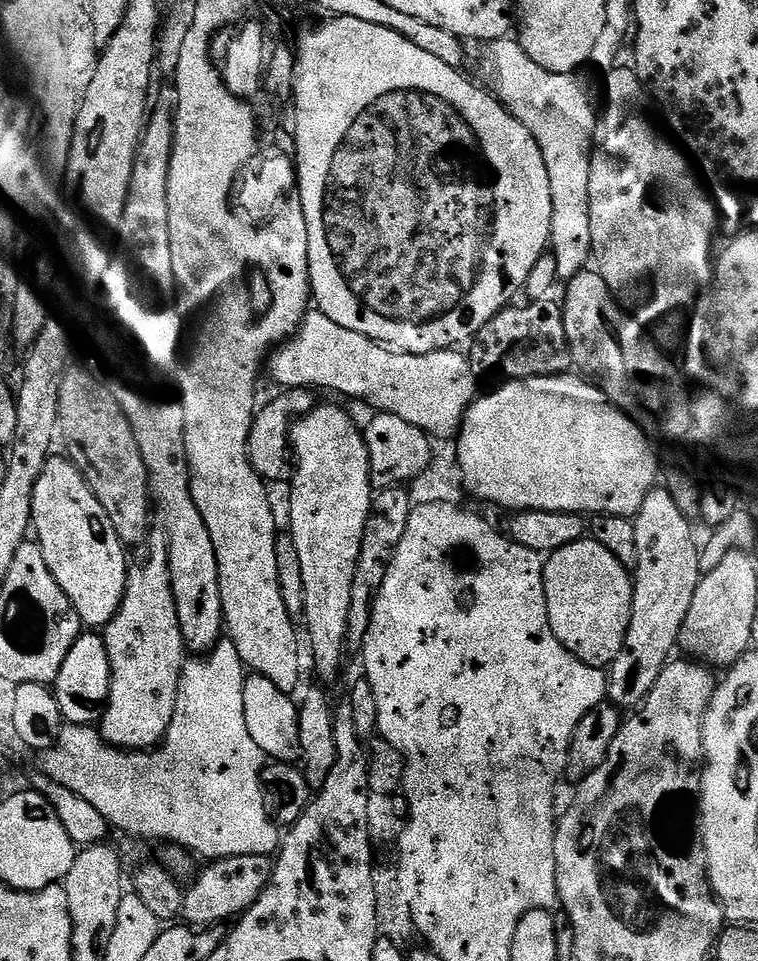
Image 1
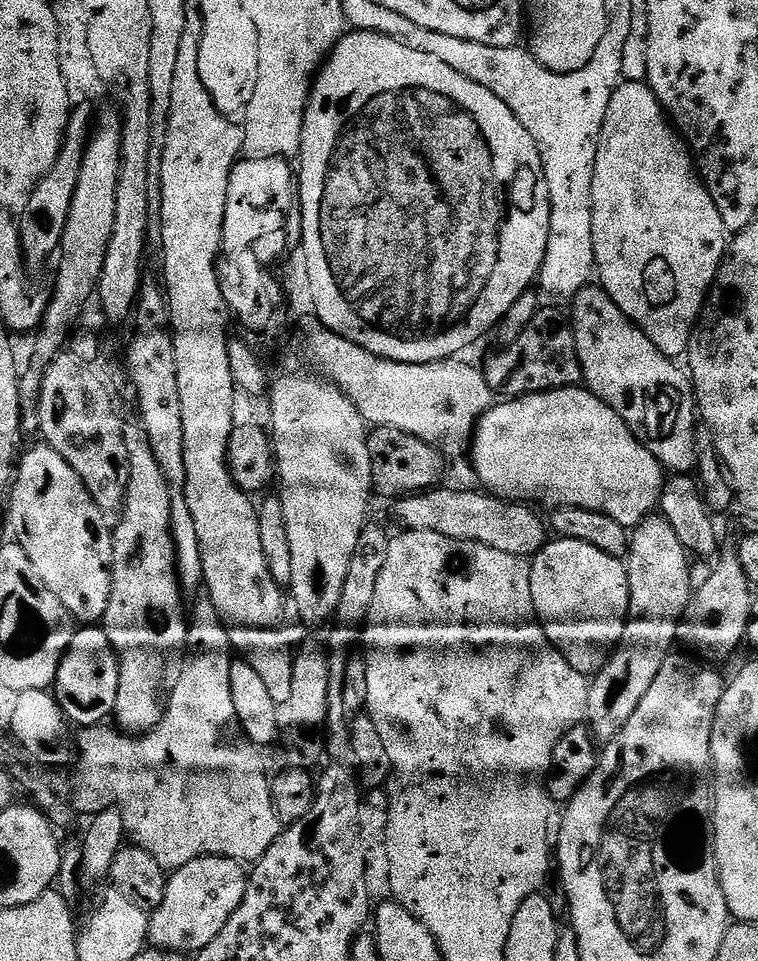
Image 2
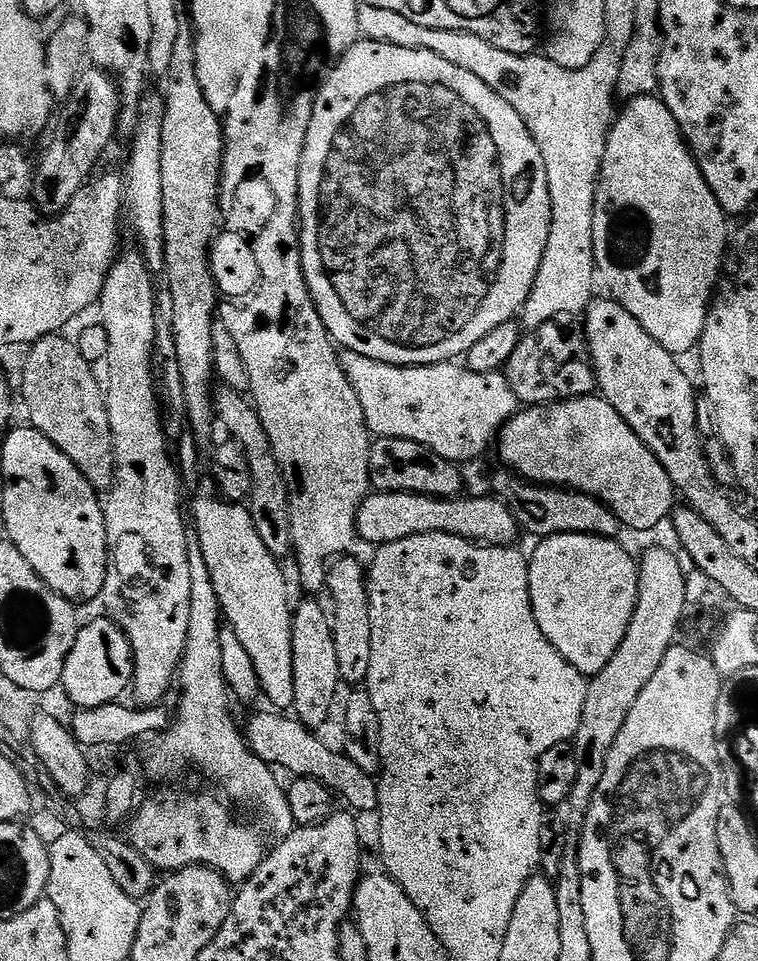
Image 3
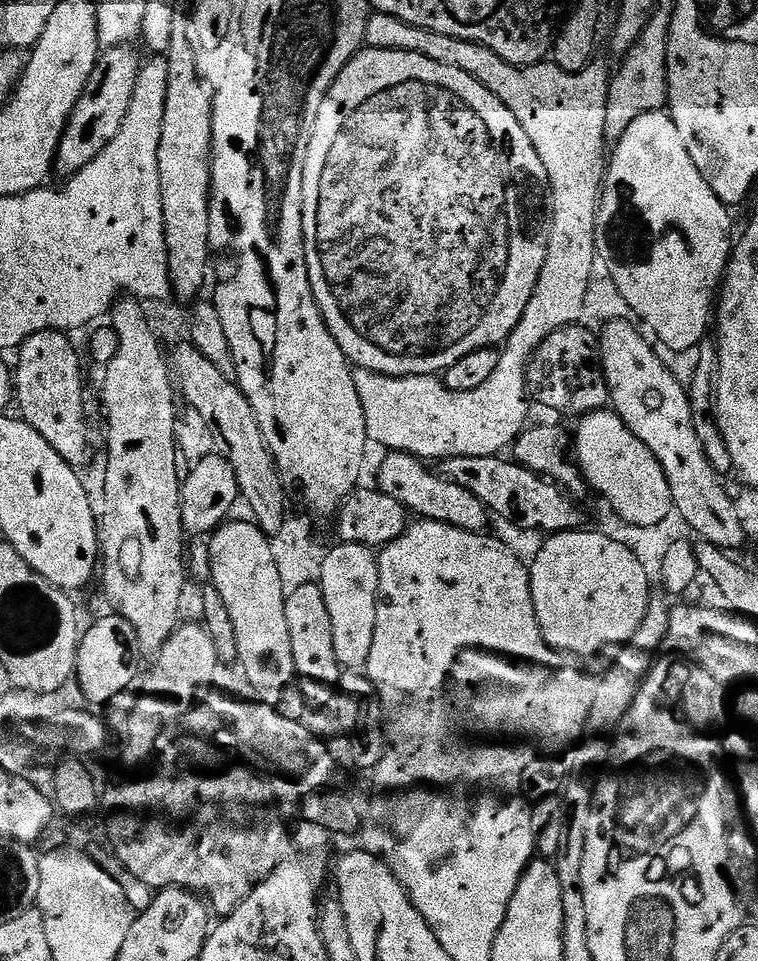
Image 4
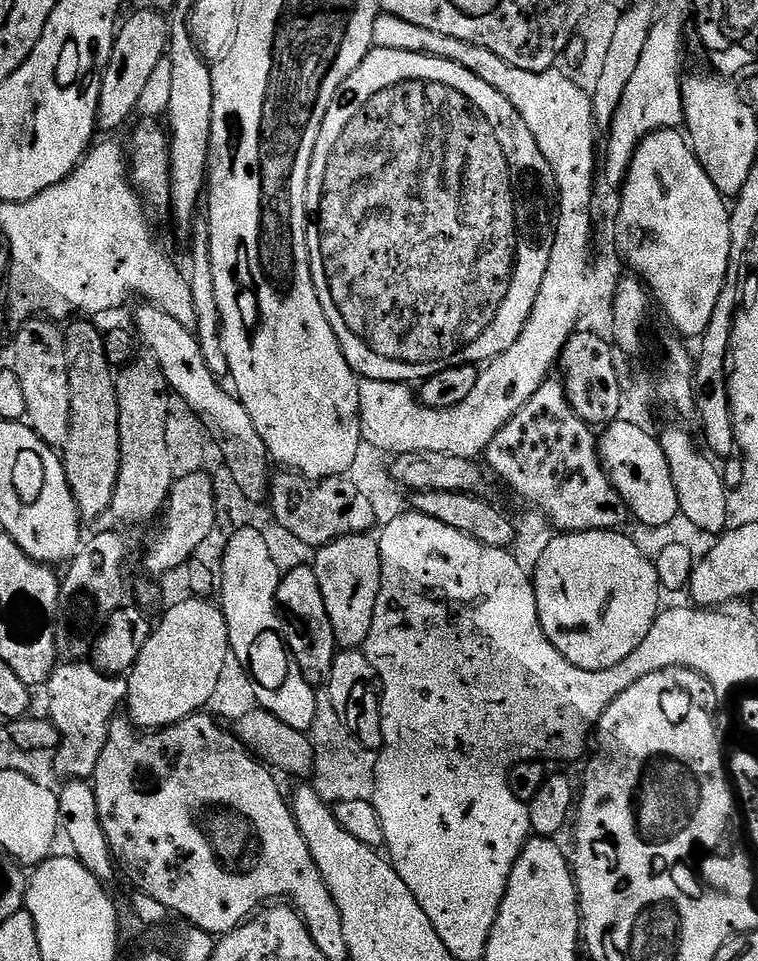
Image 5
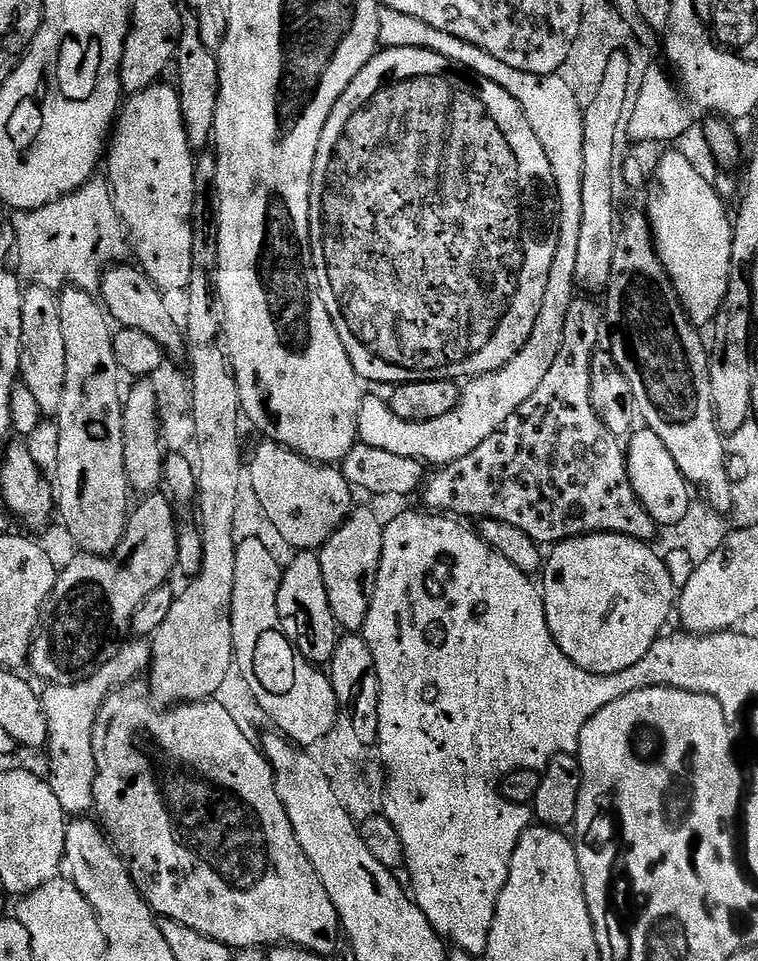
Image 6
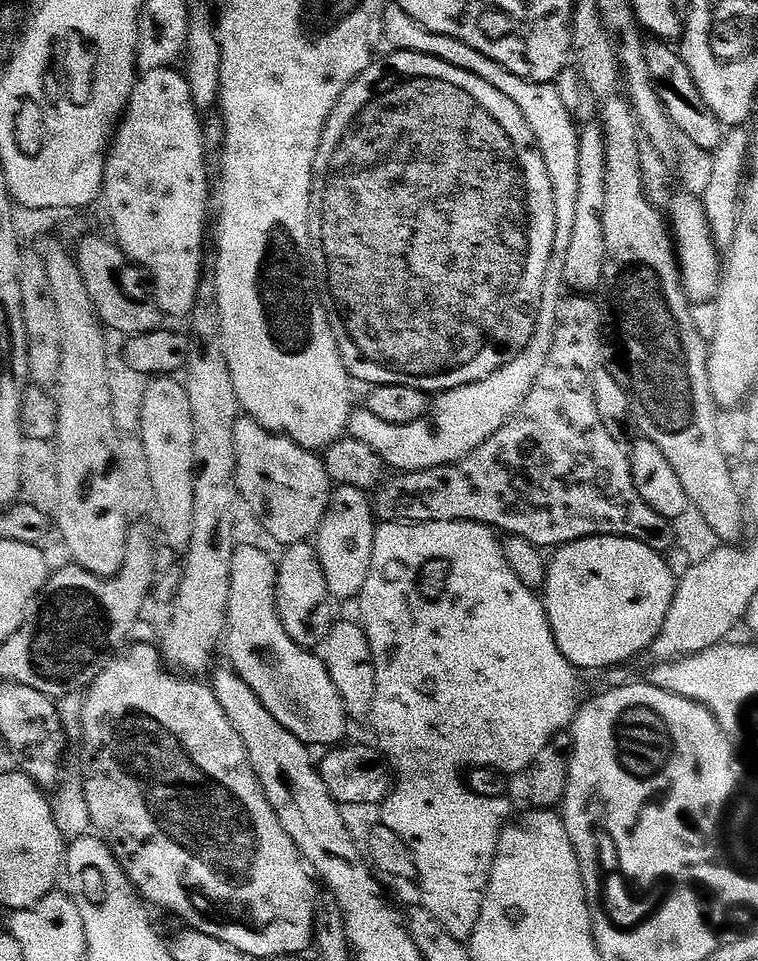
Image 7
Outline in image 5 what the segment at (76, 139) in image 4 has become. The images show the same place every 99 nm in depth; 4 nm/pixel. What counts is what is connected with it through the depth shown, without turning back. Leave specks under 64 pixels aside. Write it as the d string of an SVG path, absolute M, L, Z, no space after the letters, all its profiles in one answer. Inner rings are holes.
M147 6L141 7L141 12L136 12L128 21L119 25L116 33L116 40L112 44L112 53L110 54L110 62L104 68L104 80L100 83L100 101L98 102L98 110L96 111L96 123L101 129L104 128L120 128L124 124L124 120L131 118L132 114L137 111L139 99L142 90L146 87L146 82L150 79L150 74L154 71L160 59L167 53L168 38L170 35L170 24L166 19L163 20L159 11L153 10Z

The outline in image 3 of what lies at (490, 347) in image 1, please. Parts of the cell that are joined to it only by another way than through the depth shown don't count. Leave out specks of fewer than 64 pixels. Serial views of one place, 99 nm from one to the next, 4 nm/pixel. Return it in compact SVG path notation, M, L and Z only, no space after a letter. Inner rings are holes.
M551 320L542 326L525 331L521 335L514 354L510 354L510 362L502 369L505 376L512 382L516 399L524 406L547 406L560 400L573 400L593 395L597 391L596 371L592 369L592 359L588 349L588 339L583 327L567 328L564 322Z

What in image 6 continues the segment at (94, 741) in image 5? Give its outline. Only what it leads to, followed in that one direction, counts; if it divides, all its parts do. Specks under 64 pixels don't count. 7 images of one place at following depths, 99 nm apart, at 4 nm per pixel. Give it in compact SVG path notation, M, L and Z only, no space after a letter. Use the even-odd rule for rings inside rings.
M144 638L131 639L120 644L118 642L109 651L111 654L104 664L102 662L95 667L94 674L80 680L54 682L47 685L44 692L41 691L40 705L43 706L43 716L47 722L48 739L45 747L50 768L50 774L48 773L46 779L61 810L67 815L78 816L92 808L96 763L93 760L90 739L97 709L110 691L135 681L132 679L140 671L141 675L151 663L152 647L149 641Z

